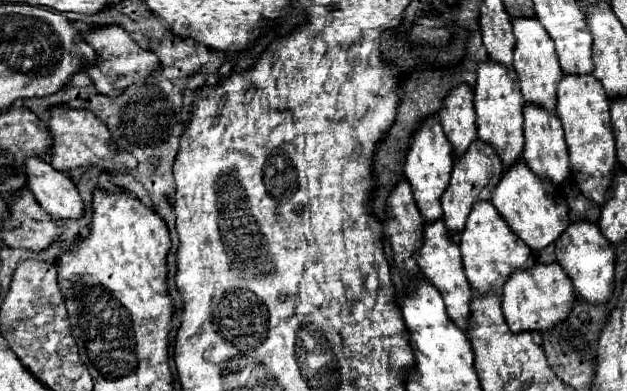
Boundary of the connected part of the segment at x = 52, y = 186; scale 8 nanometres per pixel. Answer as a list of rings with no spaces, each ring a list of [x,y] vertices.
[[[28,158],[26,174],[30,192],[54,218],[78,218],[84,212],[84,204],[74,182],[64,172],[52,168],[44,158]]]

